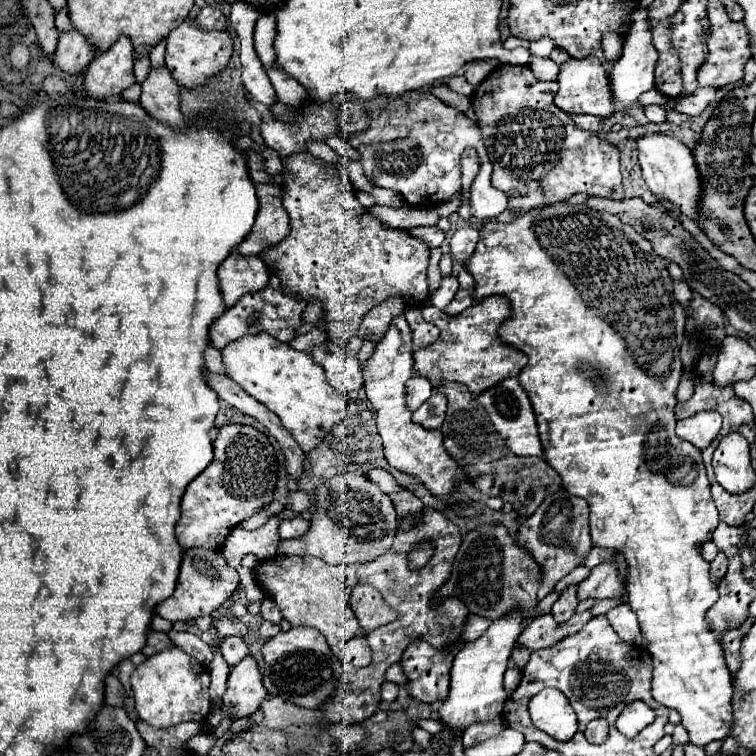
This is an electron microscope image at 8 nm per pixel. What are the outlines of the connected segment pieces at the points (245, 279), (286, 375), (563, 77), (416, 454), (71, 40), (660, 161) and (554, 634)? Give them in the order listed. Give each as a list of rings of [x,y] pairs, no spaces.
[[[235,250],[219,266],[221,296],[225,308],[231,308],[247,292],[259,292],[269,282],[269,270],[259,256],[241,256]]]
[[[255,334],[231,342],[231,346],[223,350],[223,364],[233,382],[279,416],[283,428],[291,432],[305,454],[323,442],[327,430],[347,418],[347,398],[327,384],[325,370],[313,362],[309,354],[275,342],[269,334]]]
[[[589,56],[583,60],[567,60],[559,70],[559,92],[555,96],[555,106],[567,114],[593,114],[597,118],[609,118],[615,114],[613,92],[609,88],[607,74],[597,56]]]
[[[399,316],[391,322],[383,340],[377,342],[375,352],[367,362],[367,368],[363,372],[365,394],[373,406],[379,436],[383,440],[385,458],[389,466],[417,478],[433,496],[437,496],[449,506],[455,506],[451,494],[457,492],[457,484],[463,480],[473,484],[473,478],[445,450],[443,436],[439,430],[425,430],[423,426],[411,422],[411,410],[407,410],[407,404],[405,404],[405,382],[409,378],[413,378],[411,328],[407,326],[405,316]]]
[[[71,30],[69,34],[61,34],[57,50],[51,56],[53,66],[57,66],[61,72],[71,76],[79,76],[93,58],[95,58],[95,50],[87,42],[87,38],[83,38],[77,30]]]
[[[645,132],[637,138],[637,150],[639,150],[639,164],[643,170],[643,180],[649,186],[649,190],[657,198],[665,198],[679,206],[681,214],[695,220],[695,210],[699,204],[699,172],[695,170],[695,160],[691,158],[691,150],[673,136],[659,134],[659,132]]]
[[[590,610],[582,613],[575,613],[571,618],[563,623],[555,622],[555,618],[551,614],[533,618],[525,630],[519,636],[519,646],[529,648],[529,650],[541,650],[541,648],[549,648],[553,644],[557,644],[559,640],[575,634],[589,618],[591,618]]]

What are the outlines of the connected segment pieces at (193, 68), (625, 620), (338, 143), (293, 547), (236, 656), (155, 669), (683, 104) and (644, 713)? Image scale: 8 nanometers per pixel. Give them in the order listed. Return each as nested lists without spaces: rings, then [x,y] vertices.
[[[185,20],[177,28],[171,30],[167,36],[167,52],[165,52],[165,66],[171,72],[173,80],[183,88],[199,88],[217,74],[221,74],[231,58],[233,40],[229,32],[203,32],[199,30],[193,20]]]
[[[625,602],[611,610],[609,620],[611,620],[611,626],[615,628],[615,632],[627,644],[641,646],[641,630],[639,630],[639,624],[637,624],[637,616],[635,616],[635,612]]]
[[[331,134],[331,136],[327,136],[325,138],[325,142],[337,152],[337,154],[341,154],[341,156],[347,156],[347,158],[351,158],[351,160],[361,160],[359,158],[359,154],[357,154],[357,150],[347,142],[347,140],[343,140],[341,136],[337,136],[337,134]]]
[[[349,472],[323,480],[315,488],[315,512],[309,530],[293,540],[283,540],[277,554],[315,556],[327,564],[371,562],[385,554],[397,532],[397,512],[391,498],[365,474]]]
[[[227,638],[221,642],[221,654],[229,666],[235,666],[249,654],[249,648],[241,638]]]
[[[173,646],[171,650],[163,650],[163,654],[147,658],[131,674],[135,710],[139,718],[153,728],[171,728],[187,720],[205,720],[211,710],[209,682],[209,670],[187,652]]]
[[[707,86],[707,88],[697,88],[693,94],[679,98],[679,102],[675,102],[675,110],[687,116],[699,116],[715,98],[715,88]]]
[[[633,702],[629,708],[621,712],[617,718],[617,730],[625,736],[637,736],[645,726],[649,726],[655,720],[655,712],[645,702]]]

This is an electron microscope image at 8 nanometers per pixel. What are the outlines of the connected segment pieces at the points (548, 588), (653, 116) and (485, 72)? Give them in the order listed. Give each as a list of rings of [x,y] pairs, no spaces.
[[[559,490],[553,496],[547,496],[539,510],[527,518],[519,530],[515,542],[531,554],[531,558],[541,568],[541,588],[539,588],[539,600],[543,600],[547,594],[555,590],[555,584],[565,578],[573,568],[581,566],[587,558],[587,554],[593,548],[591,536],[589,536],[589,506],[583,498],[571,496],[567,490]]]
[[[653,104],[653,106],[643,106],[643,110],[645,110],[645,116],[649,118],[649,122],[653,122],[653,124],[665,122],[665,106]]]
[[[471,62],[471,64],[465,66],[463,76],[467,78],[467,82],[471,86],[479,86],[479,82],[483,82],[491,72],[493,72],[493,64],[491,62]]]

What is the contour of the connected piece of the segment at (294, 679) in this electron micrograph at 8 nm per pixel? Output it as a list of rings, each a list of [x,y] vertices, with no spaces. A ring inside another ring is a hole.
[[[291,628],[289,632],[279,632],[263,644],[265,672],[263,684],[271,696],[281,696],[301,708],[317,708],[327,696],[335,692],[335,682],[343,676],[343,666],[327,646],[325,636],[315,628]]]

